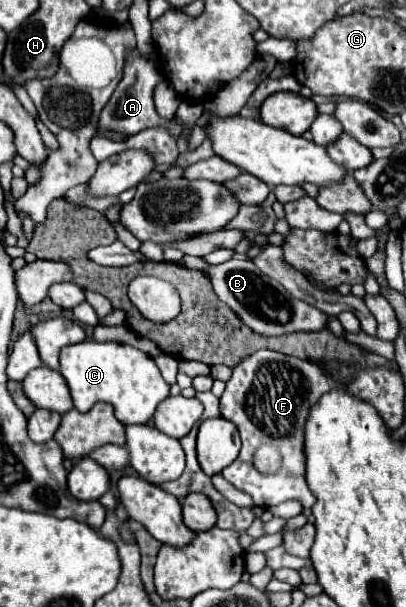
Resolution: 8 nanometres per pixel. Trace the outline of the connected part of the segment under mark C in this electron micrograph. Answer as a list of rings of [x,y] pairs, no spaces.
[[[85,339],[75,345],[67,345],[59,355],[59,373],[69,385],[75,409],[87,413],[95,403],[111,403],[115,407],[115,417],[123,425],[149,423],[157,405],[169,395],[169,385],[161,377],[153,359],[131,347],[117,341],[93,341]]]

